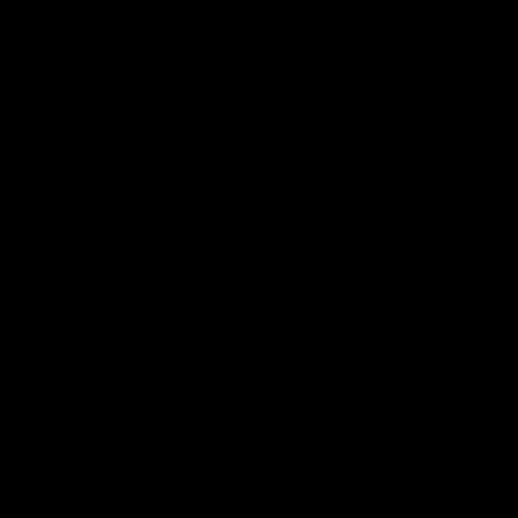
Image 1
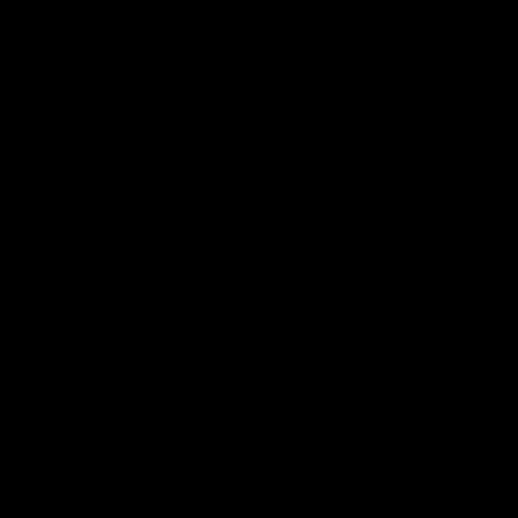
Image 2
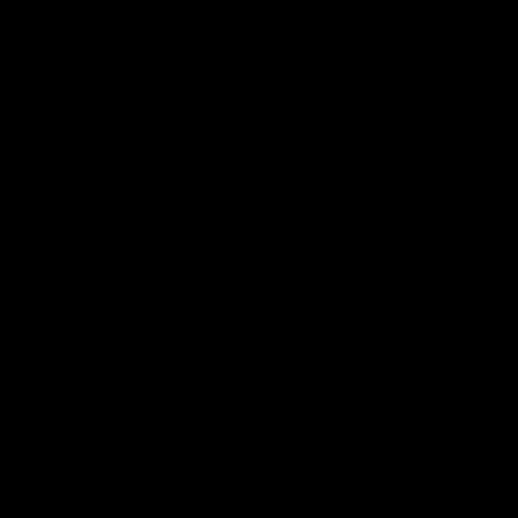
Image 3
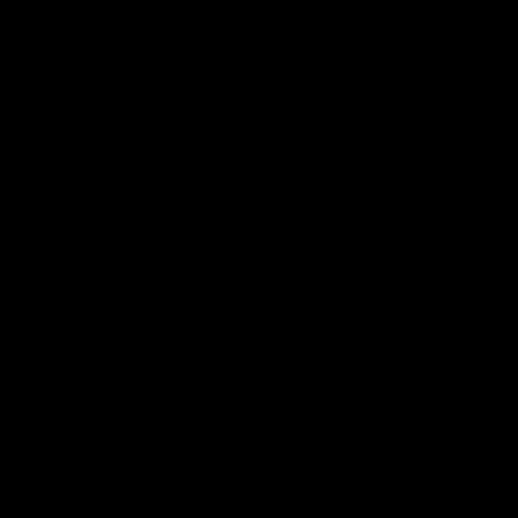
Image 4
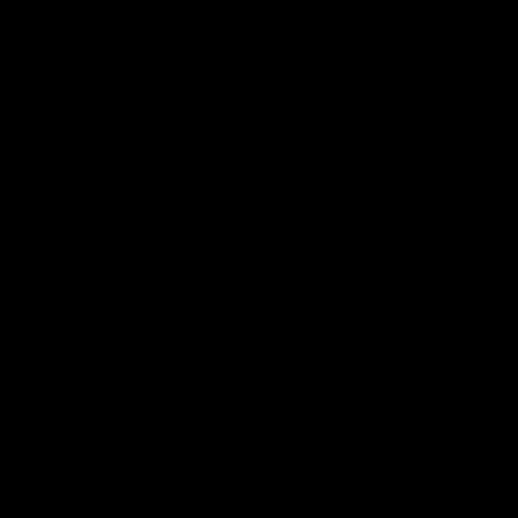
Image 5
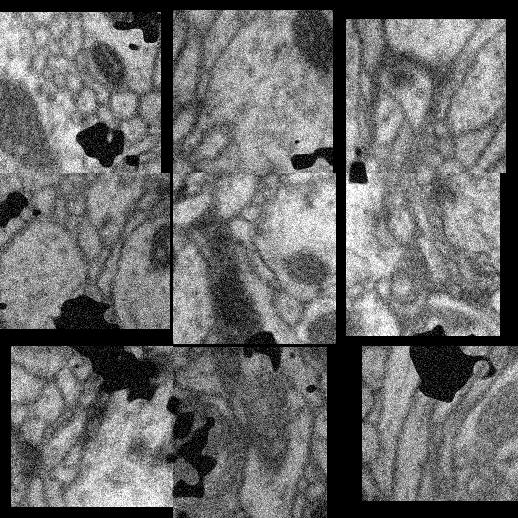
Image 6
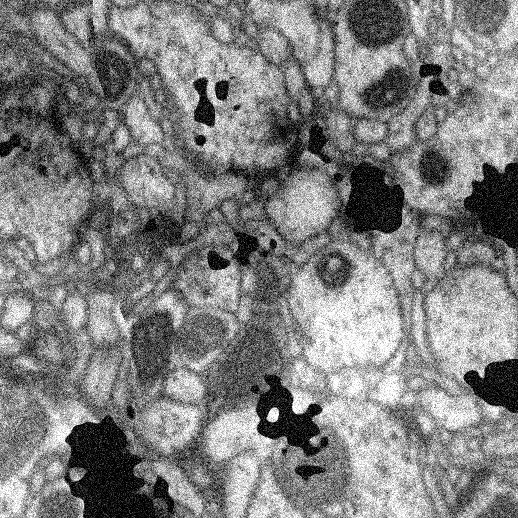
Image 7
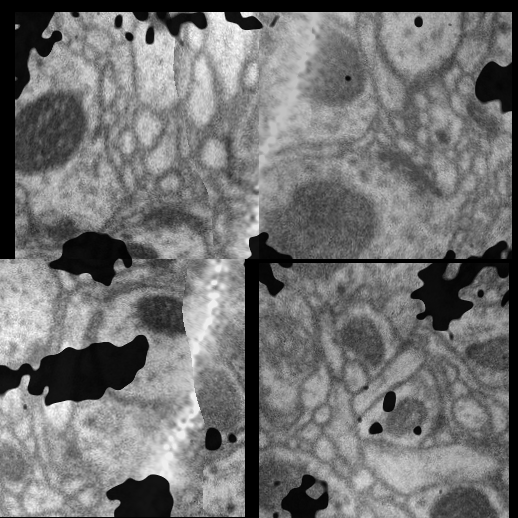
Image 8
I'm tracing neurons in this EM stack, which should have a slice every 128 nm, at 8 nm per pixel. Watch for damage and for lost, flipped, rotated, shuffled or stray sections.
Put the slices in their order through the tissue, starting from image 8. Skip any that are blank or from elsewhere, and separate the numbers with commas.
8, 6, 7

